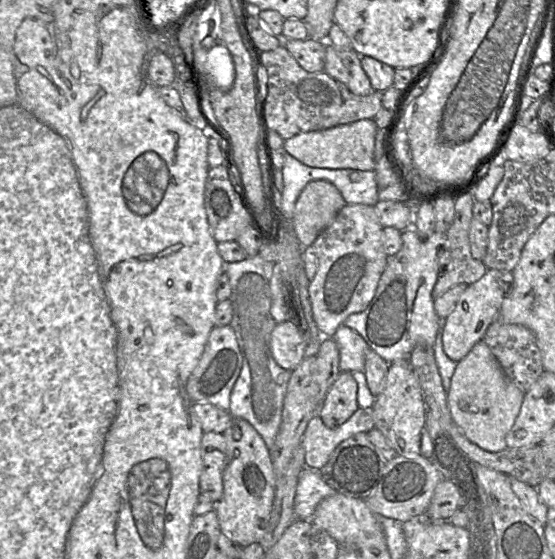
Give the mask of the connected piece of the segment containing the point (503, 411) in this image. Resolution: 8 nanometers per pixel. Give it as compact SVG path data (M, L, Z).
M483 340L460 360L451 377L447 404L454 423L472 443L489 452L506 448L505 437L520 411L524 393L503 372Z

